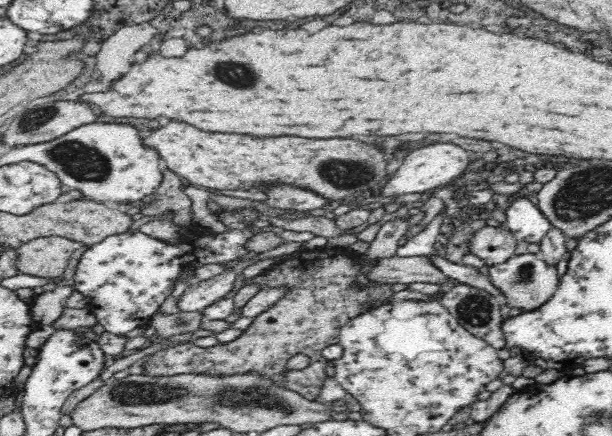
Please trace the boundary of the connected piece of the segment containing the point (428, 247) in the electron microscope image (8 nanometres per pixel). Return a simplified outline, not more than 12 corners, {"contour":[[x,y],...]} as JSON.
{"contour":[[437,215],[424,230],[398,247],[401,257],[432,255],[445,258],[435,249],[444,224]]}

